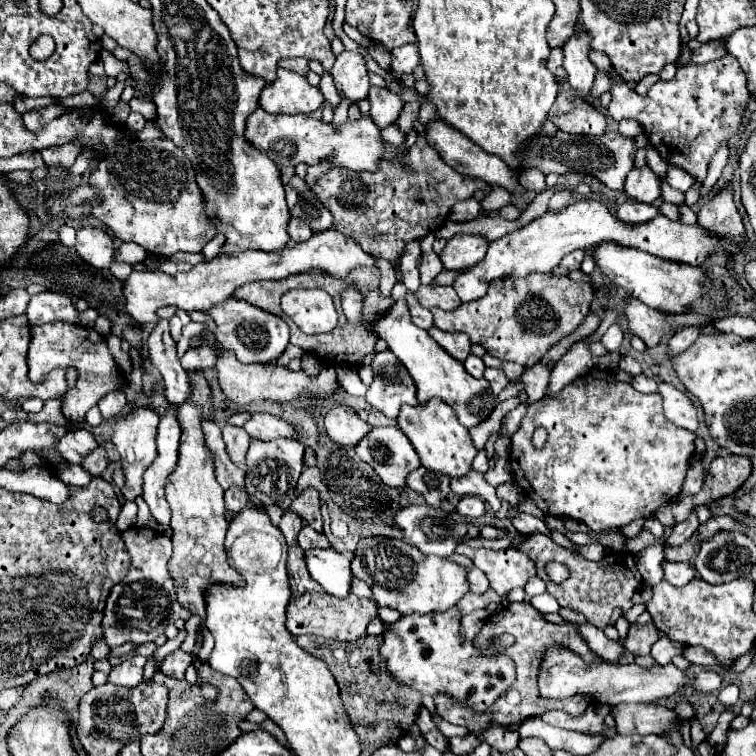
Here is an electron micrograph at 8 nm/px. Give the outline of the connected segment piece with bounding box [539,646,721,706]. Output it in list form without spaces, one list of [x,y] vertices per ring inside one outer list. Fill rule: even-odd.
[[[553,646],[549,648],[541,672],[539,672],[539,692],[545,698],[571,698],[575,694],[589,694],[593,696],[597,702],[607,702],[607,704],[621,704],[621,702],[655,702],[661,698],[669,698],[673,696],[679,688],[691,684],[695,688],[695,692],[699,694],[709,694],[721,688],[721,676],[713,670],[707,672],[699,672],[695,678],[687,678],[687,674],[683,670],[679,670],[673,664],[667,666],[651,666],[651,668],[643,668],[637,664],[629,664],[629,666],[621,666],[621,664],[609,664],[609,662],[601,662],[601,664],[585,664],[581,660],[581,656],[575,656],[573,652],[561,648],[561,646]]]

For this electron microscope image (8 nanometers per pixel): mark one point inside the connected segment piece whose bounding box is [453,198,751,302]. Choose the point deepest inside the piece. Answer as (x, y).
(538, 247)

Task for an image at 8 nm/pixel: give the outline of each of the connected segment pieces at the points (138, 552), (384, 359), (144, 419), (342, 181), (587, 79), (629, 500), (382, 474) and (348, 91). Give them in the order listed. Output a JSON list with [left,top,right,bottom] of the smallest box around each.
[[103,526,189,648],[367,350,417,418],[113,406,159,500],[313,134,491,262],[563,30,597,102],[509,370,695,532],[355,426,421,488],[333,50,369,104]]

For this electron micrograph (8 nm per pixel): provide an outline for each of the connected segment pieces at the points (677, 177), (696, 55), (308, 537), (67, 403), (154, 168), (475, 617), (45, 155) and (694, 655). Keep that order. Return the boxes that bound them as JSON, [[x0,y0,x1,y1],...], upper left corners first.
[[665,166,695,192],[686,40,726,64],[297,526,329,550],[29,322,123,422],[89,138,217,258],[461,608,487,640],[41,144,79,168],[683,646,719,666]]

